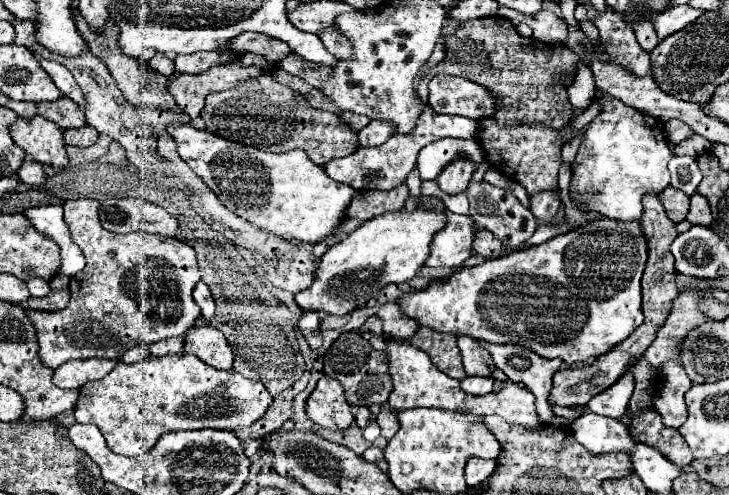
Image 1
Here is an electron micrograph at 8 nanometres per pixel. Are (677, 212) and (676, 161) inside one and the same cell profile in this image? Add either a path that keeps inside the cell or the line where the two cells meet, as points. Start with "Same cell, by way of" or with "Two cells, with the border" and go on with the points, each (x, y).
Two cells, with the border (670, 185), (673, 188), (680, 190), (681, 192), (685, 192), (685, 194), (688, 194), (690, 197)

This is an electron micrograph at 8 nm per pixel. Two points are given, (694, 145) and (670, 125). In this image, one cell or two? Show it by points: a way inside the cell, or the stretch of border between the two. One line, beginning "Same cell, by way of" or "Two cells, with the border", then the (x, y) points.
Two cells, with the border (672, 146), (679, 144), (680, 141), (683, 141), (685, 138), (688, 138), (692, 133)

